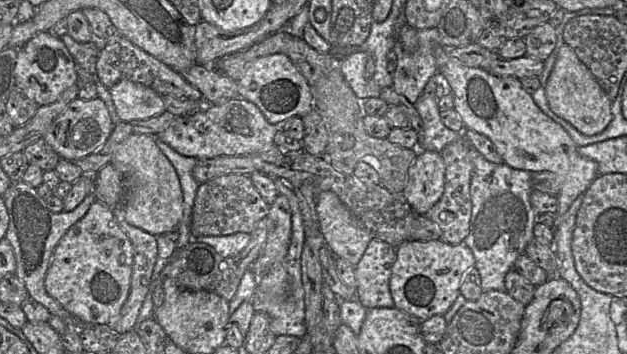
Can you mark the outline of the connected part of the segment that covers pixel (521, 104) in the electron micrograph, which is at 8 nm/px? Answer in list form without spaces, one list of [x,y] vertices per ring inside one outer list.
[[[442,44],[437,45],[433,55],[437,72],[443,76],[453,94],[453,108],[464,127],[488,137],[507,165],[530,172],[555,173],[561,180],[555,220],[563,216],[572,202],[584,194],[598,176],[598,164],[578,154],[578,146],[569,134],[538,108],[519,79],[498,77],[484,69],[468,67],[450,57],[449,49]]]

